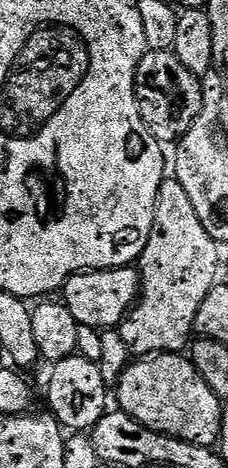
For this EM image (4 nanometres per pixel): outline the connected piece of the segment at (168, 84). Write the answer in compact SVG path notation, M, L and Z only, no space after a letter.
M150 49L142 55L133 90L137 93L137 106L143 123L149 128L154 139L162 143L180 142L199 119L206 102L202 78L187 71L187 67L179 63L177 54L168 49Z

